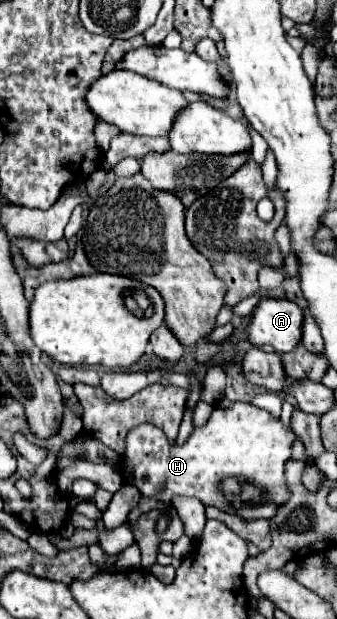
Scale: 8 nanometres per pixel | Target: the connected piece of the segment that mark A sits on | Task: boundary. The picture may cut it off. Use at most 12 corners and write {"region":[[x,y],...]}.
{"region":[[262,295],[248,317],[256,347],[292,351],[302,337],[302,309]]}

